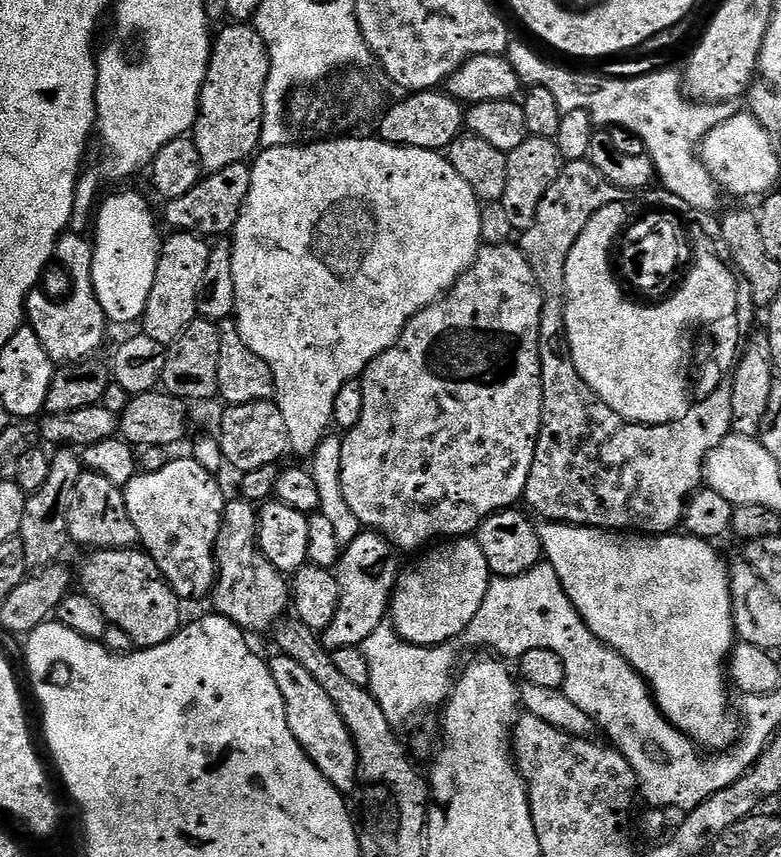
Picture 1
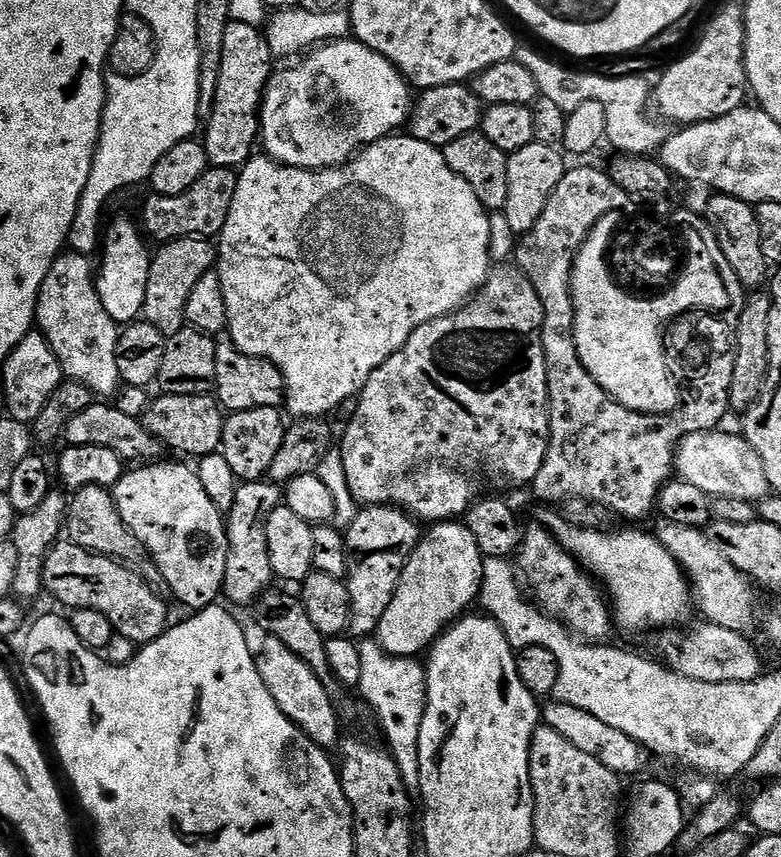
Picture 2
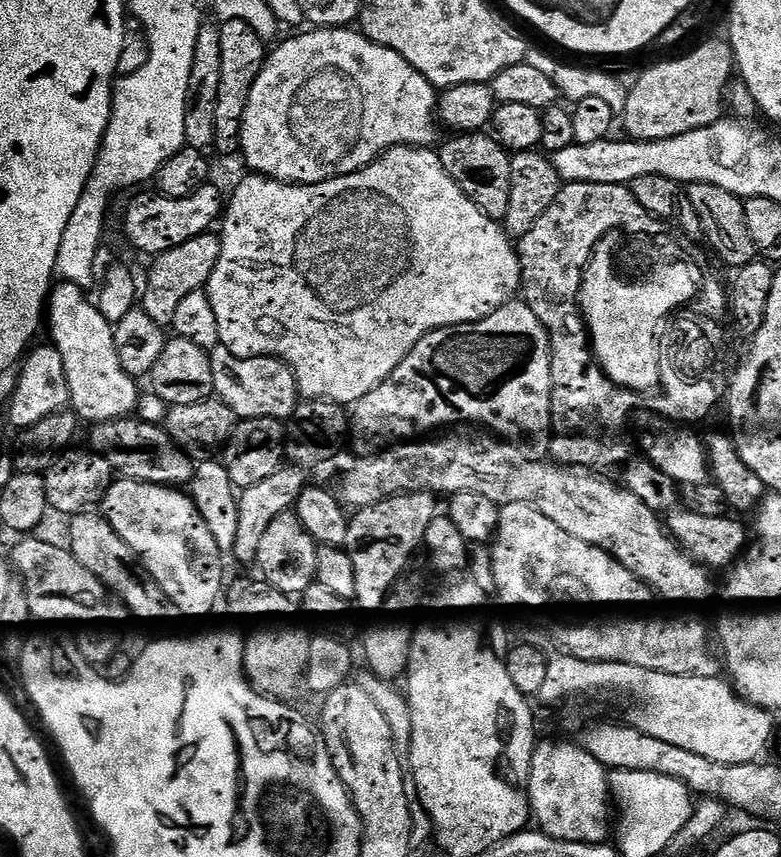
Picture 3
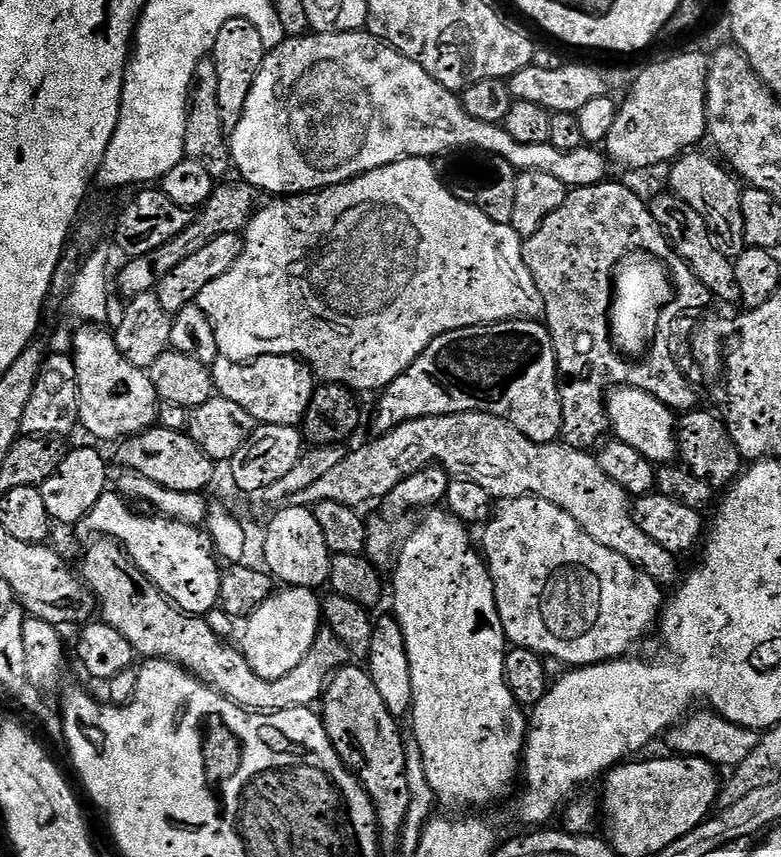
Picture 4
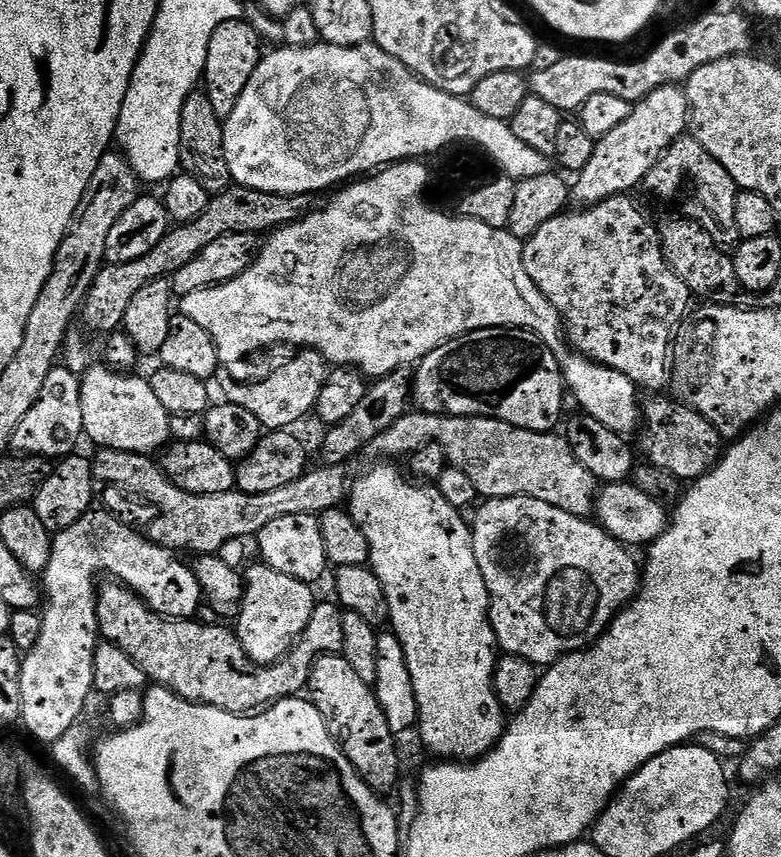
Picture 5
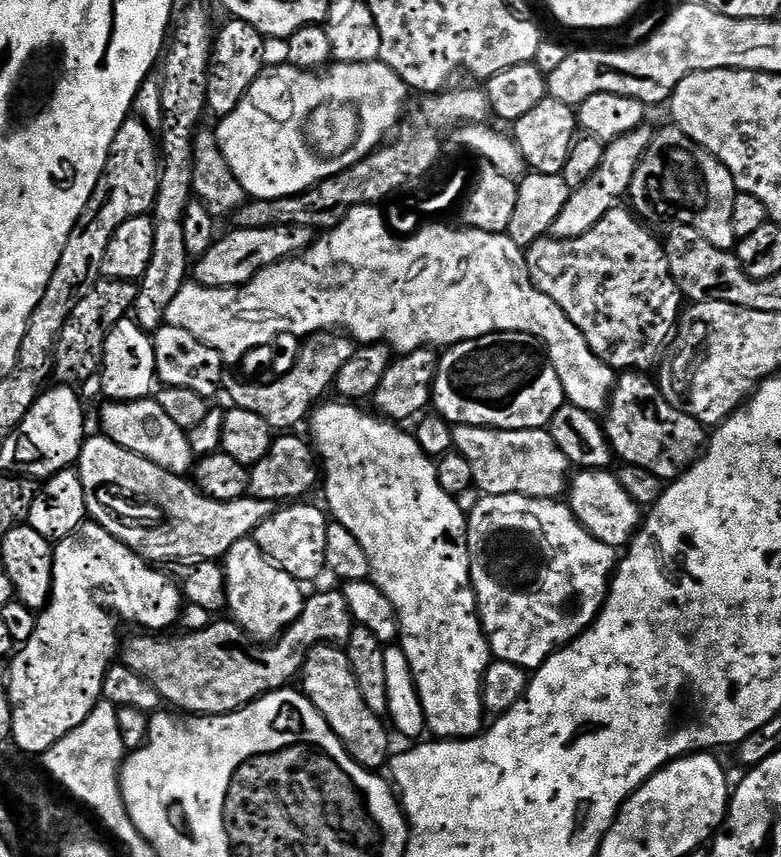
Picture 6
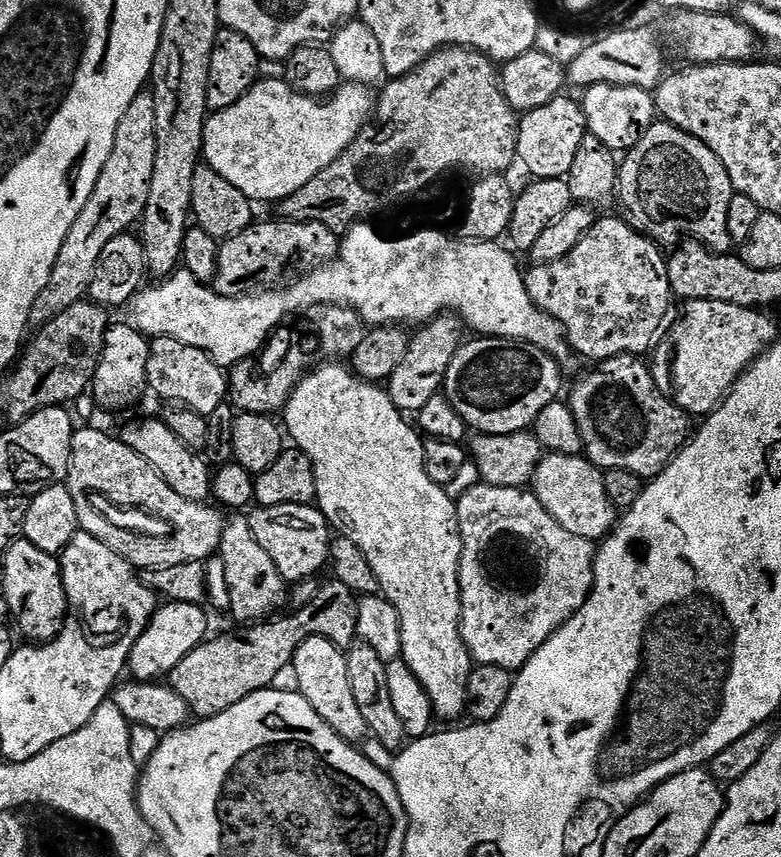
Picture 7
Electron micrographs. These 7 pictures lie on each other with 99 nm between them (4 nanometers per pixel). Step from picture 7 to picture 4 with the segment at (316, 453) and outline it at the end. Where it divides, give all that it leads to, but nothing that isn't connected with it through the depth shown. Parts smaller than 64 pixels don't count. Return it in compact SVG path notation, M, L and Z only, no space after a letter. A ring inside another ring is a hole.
M432 510L428 516L412 533L407 533L406 539L399 545L394 556L394 567L392 572L392 584L390 580L390 600L392 596L391 615L398 622L402 630L402 638L406 642L406 654L410 662L410 686L412 687L412 710L410 721L412 720L412 732L416 742L416 752L420 760L424 763L424 780L428 783L428 788L436 792L440 799L440 804L444 808L460 808L463 804L492 804L495 800L500 800L512 788L512 783L517 783L522 772L522 753L524 750L524 737L528 734L528 720L525 709L510 694L506 686L504 677L504 653L506 651L506 641L500 615L496 609L496 595L494 594L494 582L488 572L488 565L485 564L483 555L472 545L472 540L468 537L469 529L463 522L456 519L447 510Z

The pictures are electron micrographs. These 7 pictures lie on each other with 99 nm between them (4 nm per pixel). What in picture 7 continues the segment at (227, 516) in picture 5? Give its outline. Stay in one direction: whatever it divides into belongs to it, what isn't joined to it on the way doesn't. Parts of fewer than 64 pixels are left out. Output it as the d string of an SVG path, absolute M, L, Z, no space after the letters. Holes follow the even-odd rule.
M77 427L72 433L72 453L70 454L70 462L68 463L68 474L66 483L70 490L70 498L74 498L74 507L78 509L78 522L80 523L80 531L88 532L94 538L98 538L98 542L102 542L106 546L110 546L110 550L114 550L123 560L132 565L137 570L145 568L165 568L166 566L182 566L182 562L194 562L195 560L207 561L207 556L215 557L217 555L220 543L222 542L222 530L226 523L225 517L220 517L215 512L215 507L207 508L209 505L204 502L187 500L182 498L182 494L170 490L170 486L160 477L153 468L148 464L146 458L142 458L134 450L130 450L130 446L126 446L123 439L107 436L104 432L99 432L96 428L80 428Z

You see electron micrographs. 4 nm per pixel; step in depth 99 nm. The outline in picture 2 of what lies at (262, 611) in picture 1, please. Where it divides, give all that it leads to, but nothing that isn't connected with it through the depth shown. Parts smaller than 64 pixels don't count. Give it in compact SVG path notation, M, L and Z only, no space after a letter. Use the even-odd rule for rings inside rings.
M267 479L250 480L236 489L233 506L226 512L228 529L228 557L224 575L223 595L232 604L255 605L256 601L273 587L274 577L270 566L270 554L266 546L265 524L268 515L281 507L282 488Z

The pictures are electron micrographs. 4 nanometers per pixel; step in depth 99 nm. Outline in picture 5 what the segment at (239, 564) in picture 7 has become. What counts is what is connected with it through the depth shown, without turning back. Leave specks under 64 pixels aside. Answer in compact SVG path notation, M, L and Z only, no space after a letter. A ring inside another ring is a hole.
M256 562L246 572L244 598L240 601L240 614L234 621L234 631L242 642L242 650L250 654L253 662L276 664L295 646L318 603L318 597L312 591L309 585L298 582L298 578L278 574L278 570L263 562Z

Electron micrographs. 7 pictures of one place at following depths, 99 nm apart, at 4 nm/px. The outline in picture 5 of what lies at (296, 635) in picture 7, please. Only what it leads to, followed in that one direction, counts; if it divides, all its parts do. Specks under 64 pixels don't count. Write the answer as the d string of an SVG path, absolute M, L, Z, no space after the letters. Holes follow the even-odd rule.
M104 582L99 585L96 594L96 625L100 627L100 635L107 643L118 646L134 658L134 662L153 685L169 688L183 700L195 704L209 704L218 710L232 712L236 716L255 714L269 706L277 704L280 700L291 700L299 697L308 687L310 670L314 670L314 662L323 656L338 656L344 651L342 638L342 618L344 612L339 603L317 603L314 614L310 614L310 622L306 630L296 639L294 647L276 664L256 664L242 650L242 642L231 627L204 625L199 620L174 620L158 615L149 608L148 603L137 592L119 582Z

